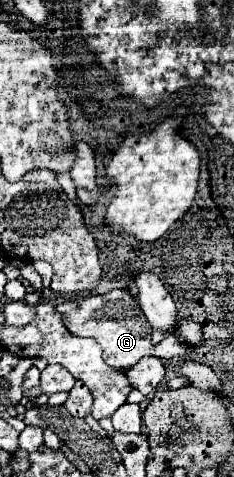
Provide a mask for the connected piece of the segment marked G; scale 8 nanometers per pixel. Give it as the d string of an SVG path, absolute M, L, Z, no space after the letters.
M113 290L101 296L87 296L69 300L57 306L57 310L65 316L65 324L71 334L79 334L80 337L91 337L97 340L103 350L104 361L111 368L129 368L135 366L143 356L157 356L161 360L169 360L173 356L183 356L187 352L187 346L177 342L175 336L167 336L161 344L151 344L151 326L141 316L139 302L127 292L127 290Z

